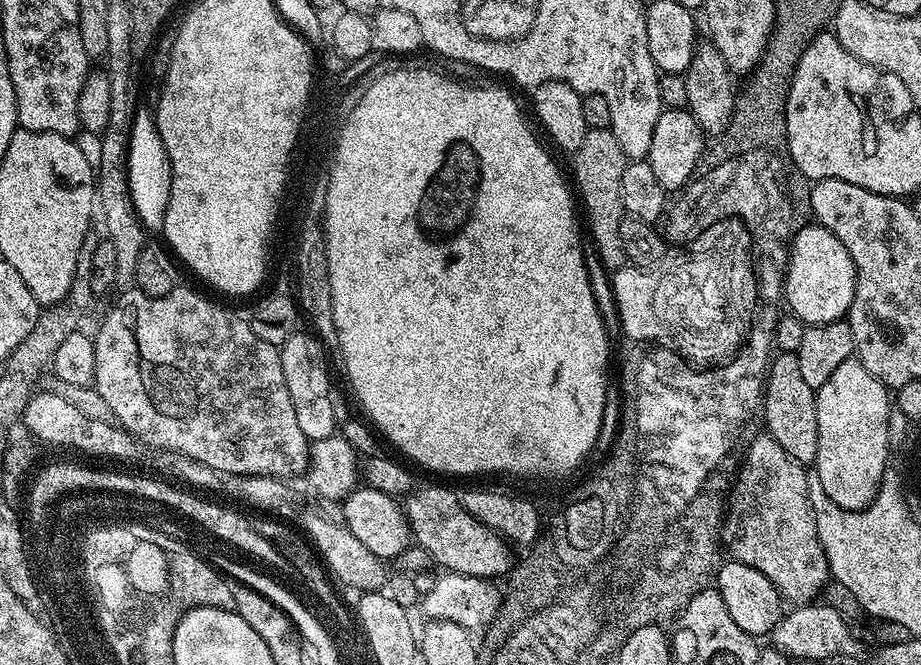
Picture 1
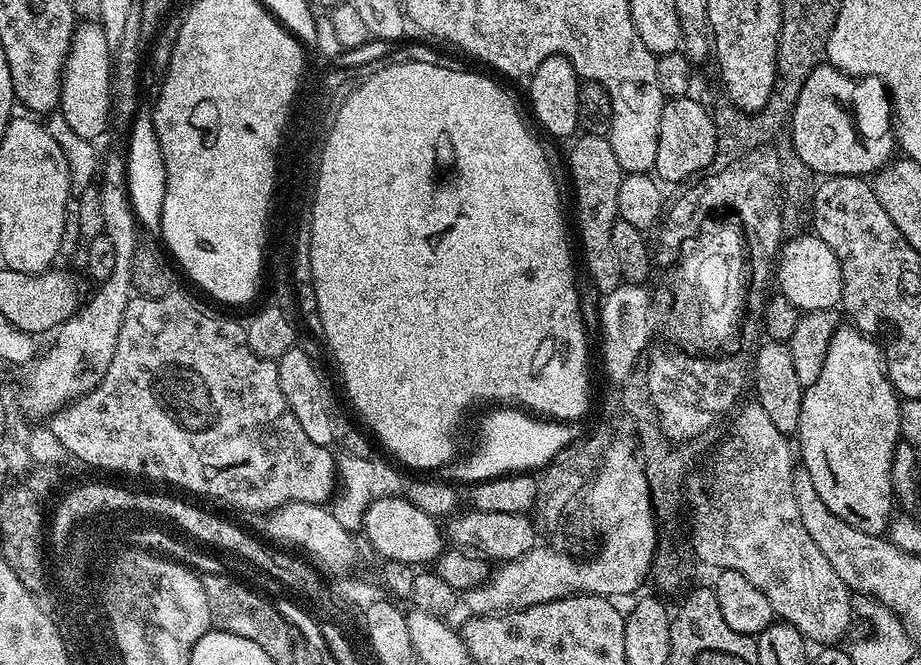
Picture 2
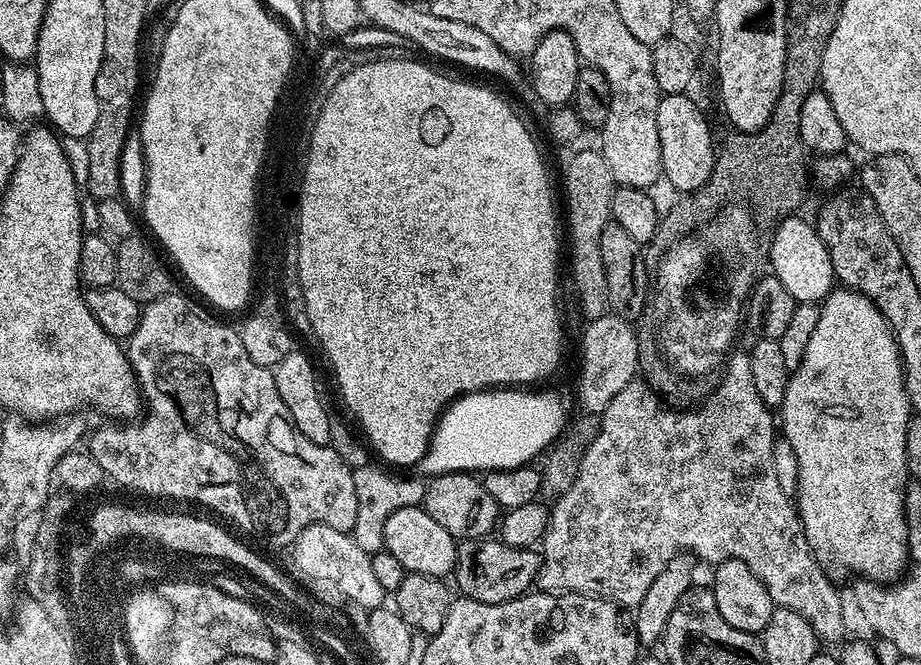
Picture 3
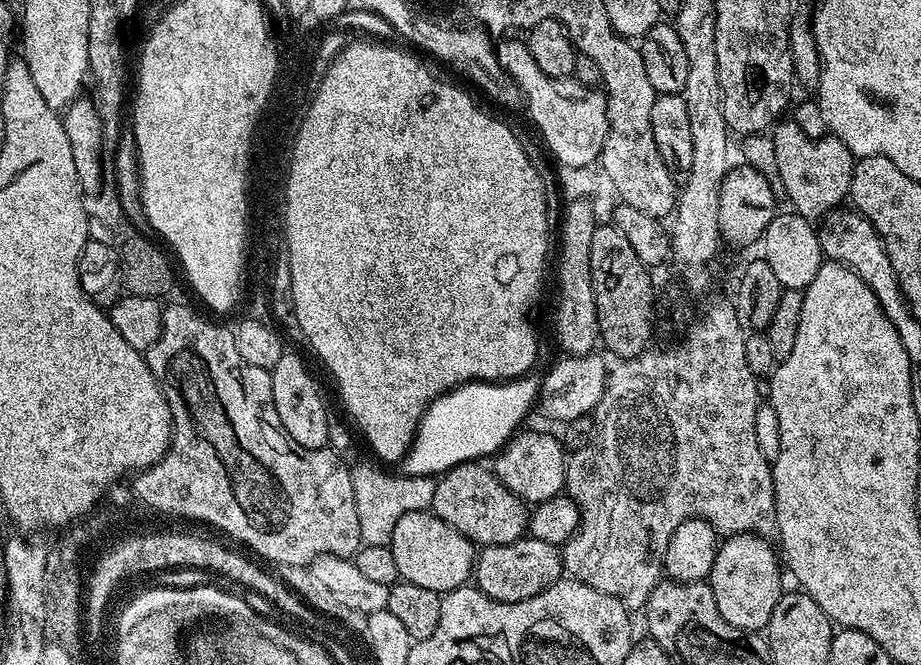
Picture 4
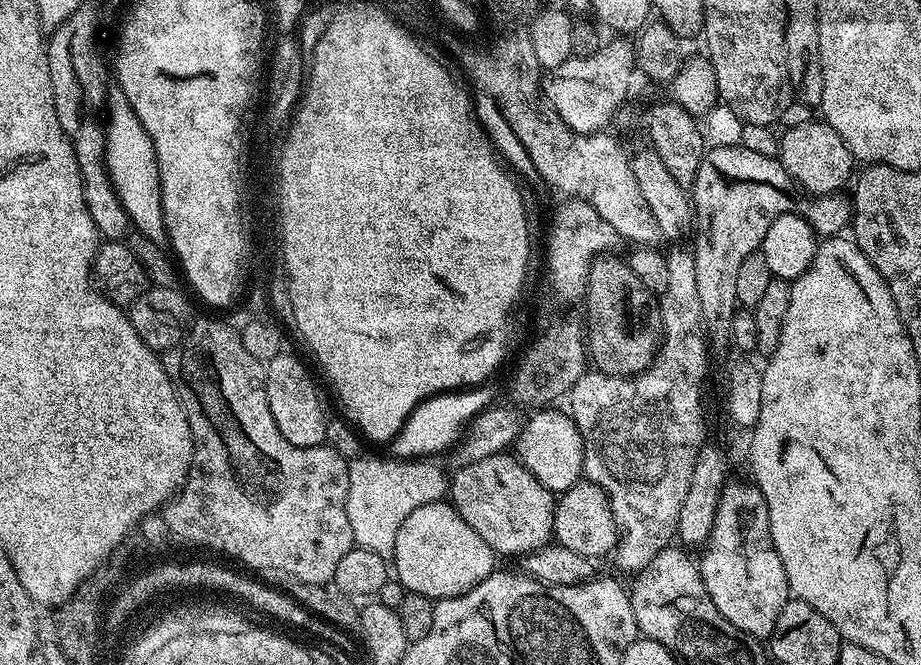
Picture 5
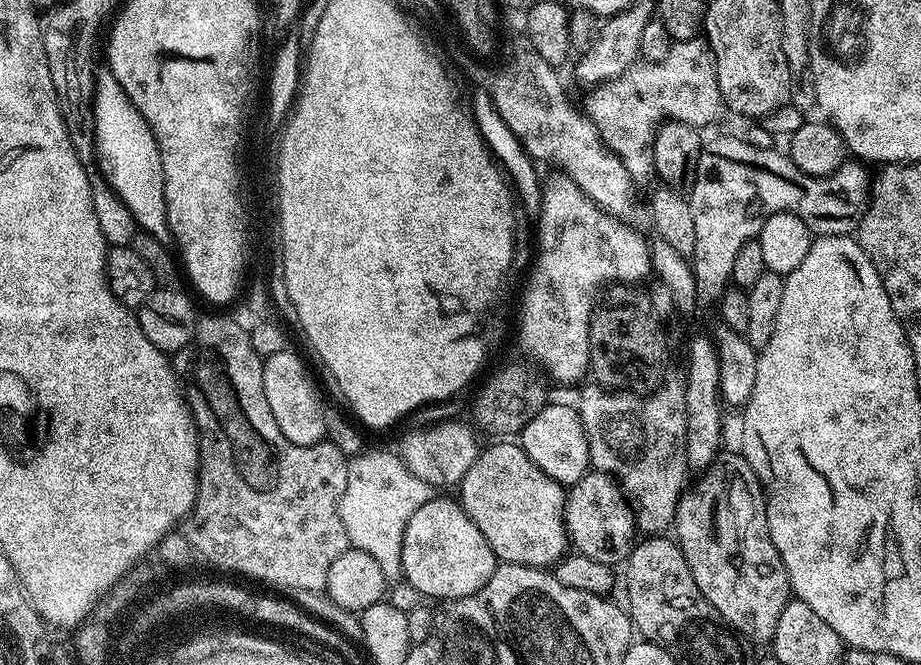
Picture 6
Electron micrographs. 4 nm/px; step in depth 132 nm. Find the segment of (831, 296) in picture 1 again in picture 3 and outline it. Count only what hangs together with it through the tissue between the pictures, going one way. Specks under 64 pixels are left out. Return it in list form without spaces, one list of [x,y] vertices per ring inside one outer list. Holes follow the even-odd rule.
[[[799,215],[783,217],[772,238],[768,252],[771,275],[777,276],[798,302],[820,302],[832,291],[834,277],[828,247],[811,223],[799,220]]]

